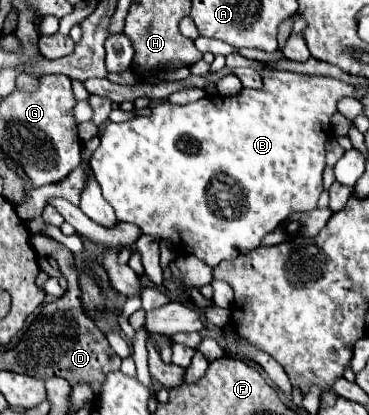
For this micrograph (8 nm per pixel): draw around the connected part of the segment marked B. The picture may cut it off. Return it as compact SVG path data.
M277 71L275 75L267 75L267 77L265 77L265 85L263 85L261 89L241 89L241 93L231 95L231 97L213 95L211 99L209 99L209 97L203 97L203 99L199 99L199 101L195 101L195 103L189 103L189 105L171 105L169 101L161 101L161 103L157 103L157 105L151 109L151 115L149 115L149 117L135 117L135 119L129 119L129 121L123 121L123 123L109 123L109 125L103 129L101 145L97 147L97 151L95 151L93 157L91 157L91 171L93 171L95 179L97 179L97 183L101 185L101 191L103 191L105 201L115 209L115 215L117 215L119 221L135 223L135 225L139 225L141 231L147 233L147 235L159 235L161 239L173 239L175 247L179 247L183 253L191 253L191 255L199 257L203 263L207 263L209 267L217 267L217 265L219 265L221 261L225 261L225 259L235 259L235 257L239 257L239 255L243 255L243 253L247 253L247 251L251 251L251 249L257 249L259 243L261 243L261 239L263 239L267 233L271 233L271 231L279 225L279 221L283 221L287 215L291 215L291 213L295 213L295 211L311 211L311 209L317 207L317 199L319 199L319 195L323 193L323 179L321 179L321 175L323 175L323 169L325 169L325 141L327 141L327 133L329 133L329 121L331 121L331 115L337 111L337 101L339 101L341 97L351 97L351 91L353 91L351 85L347 85L347 83L343 83L343 81L337 81L337 79L331 79L331 77L307 77L307 75Z

